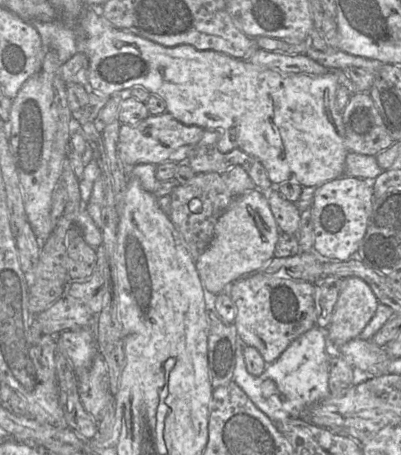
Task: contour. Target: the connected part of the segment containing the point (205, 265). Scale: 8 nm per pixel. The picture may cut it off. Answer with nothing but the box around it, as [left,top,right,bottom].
[195,189,279,294]

